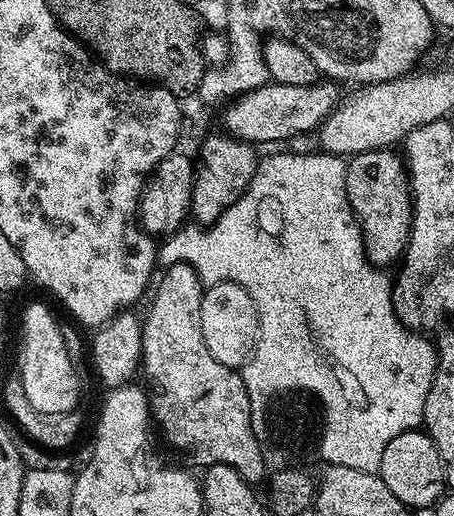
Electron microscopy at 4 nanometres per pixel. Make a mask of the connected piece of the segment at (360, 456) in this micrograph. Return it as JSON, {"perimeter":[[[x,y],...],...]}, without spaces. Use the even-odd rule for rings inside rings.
{"perimeter":[[[318,153],[319,155],[271,155],[260,158],[259,168],[255,170],[255,176],[251,184],[245,189],[245,193],[221,217],[217,222],[207,226],[184,225],[170,236],[171,251],[174,258],[180,263],[188,263],[197,273],[197,277],[204,285],[219,282],[235,282],[249,297],[253,299],[253,305],[257,309],[259,318],[259,334],[252,350],[250,359],[241,368],[241,374],[245,381],[247,396],[251,402],[251,425],[259,429],[261,427],[261,409],[268,396],[283,387],[315,388],[317,395],[322,395],[322,403],[327,404],[327,428],[325,437],[320,443],[319,459],[327,465],[345,465],[349,469],[361,469],[362,471],[378,472],[381,465],[381,453],[385,453],[385,445],[393,441],[393,437],[401,437],[401,433],[413,431],[423,427],[423,410],[425,409],[425,397],[429,395],[429,389],[433,385],[435,366],[438,359],[435,356],[435,344],[426,334],[415,329],[408,329],[397,317],[395,306],[391,300],[392,276],[386,270],[377,269],[375,264],[367,260],[367,254],[363,248],[363,238],[359,223],[355,220],[355,214],[351,212],[345,177],[347,176],[347,164],[340,156]]]}

